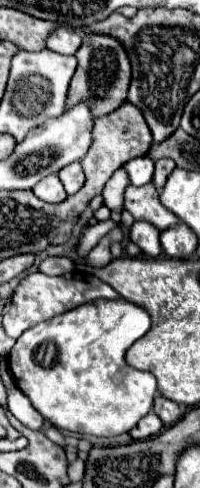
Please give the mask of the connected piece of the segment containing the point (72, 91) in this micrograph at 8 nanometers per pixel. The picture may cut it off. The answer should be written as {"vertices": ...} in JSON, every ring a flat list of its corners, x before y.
{"vertices":[[85,35,83,45,75,53,79,65,77,71,71,79,69,85,69,95,67,95,67,109,71,105,77,105,77,101,87,101,91,105,91,115,103,117,111,111,115,111,123,101,127,101,127,89,131,81,131,65,127,59,127,53,123,51,121,43,115,41,113,37,107,35]]}

